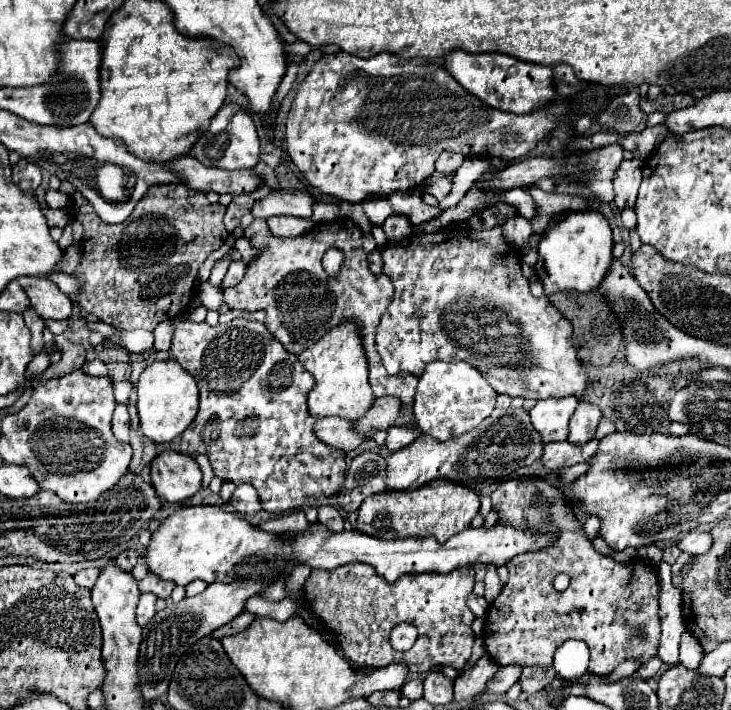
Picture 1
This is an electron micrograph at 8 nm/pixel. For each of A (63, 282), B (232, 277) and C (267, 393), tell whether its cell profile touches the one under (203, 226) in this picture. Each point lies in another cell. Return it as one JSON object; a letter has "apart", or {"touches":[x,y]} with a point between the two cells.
{"A":{"touches":[78,287]},"B":"apart","C":{"touches":[180,315]}}

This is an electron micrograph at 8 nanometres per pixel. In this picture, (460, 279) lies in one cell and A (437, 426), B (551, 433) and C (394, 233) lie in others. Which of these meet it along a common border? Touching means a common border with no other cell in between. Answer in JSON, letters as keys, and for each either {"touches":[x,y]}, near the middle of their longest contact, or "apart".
{"A":{"touches":[464,362]},"B":{"touches":[558,398]},"C":{"touches":[400,240]}}

